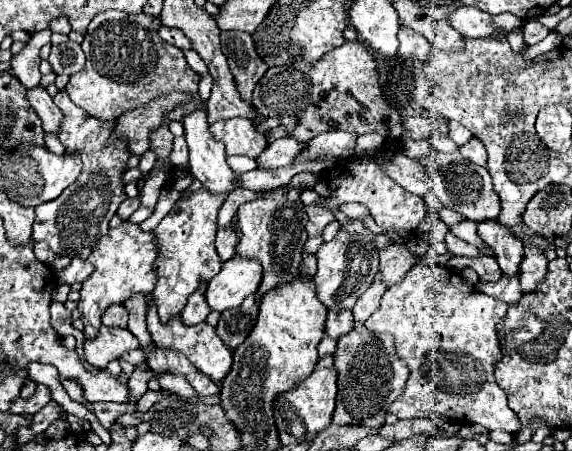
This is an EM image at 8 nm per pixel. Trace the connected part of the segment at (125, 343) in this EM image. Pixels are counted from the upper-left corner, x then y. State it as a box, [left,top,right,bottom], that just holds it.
[84,326,140,368]

